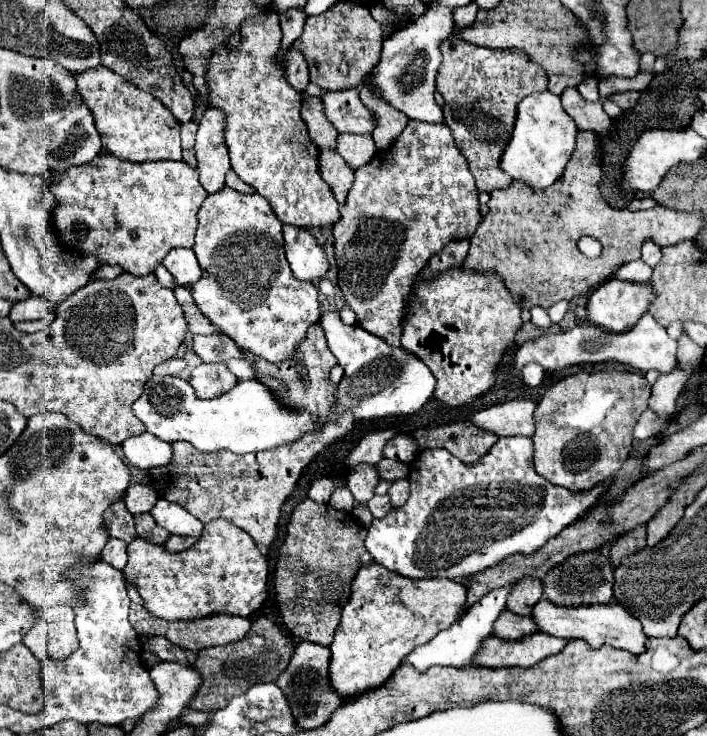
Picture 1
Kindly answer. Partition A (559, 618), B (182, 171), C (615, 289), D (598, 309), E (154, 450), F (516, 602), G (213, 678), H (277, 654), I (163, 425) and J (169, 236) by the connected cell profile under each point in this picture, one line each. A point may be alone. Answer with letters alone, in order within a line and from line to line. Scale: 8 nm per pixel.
A
B J
C D
E
F
G H
I

